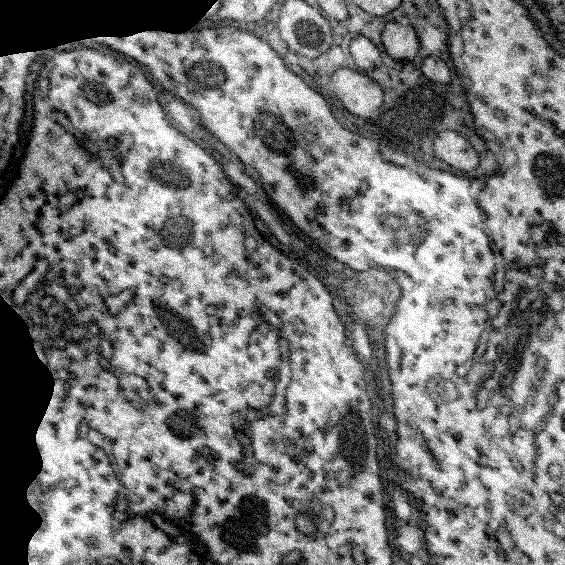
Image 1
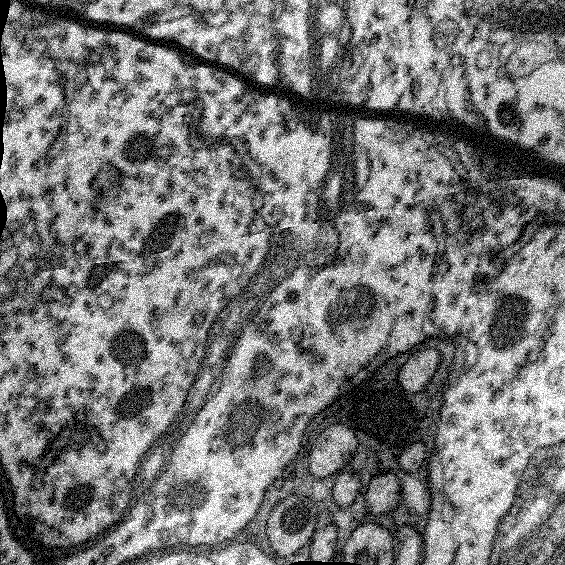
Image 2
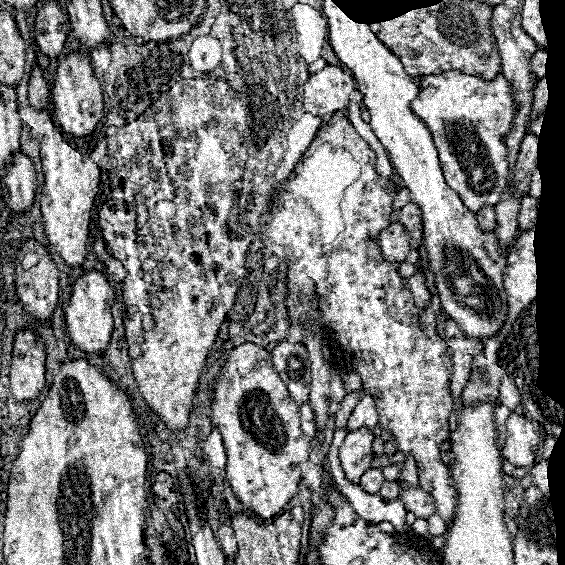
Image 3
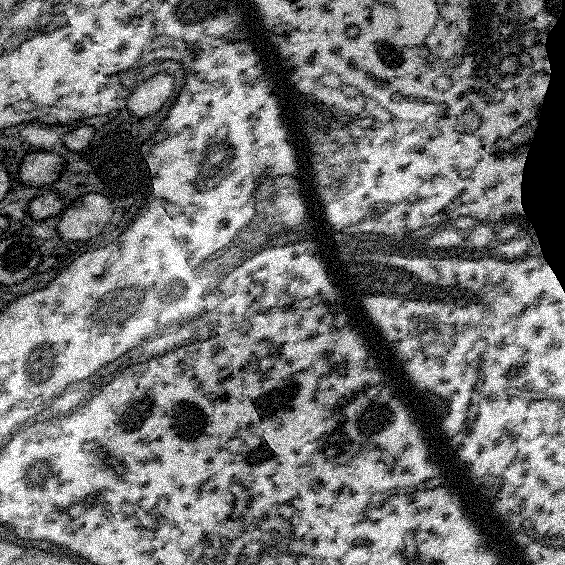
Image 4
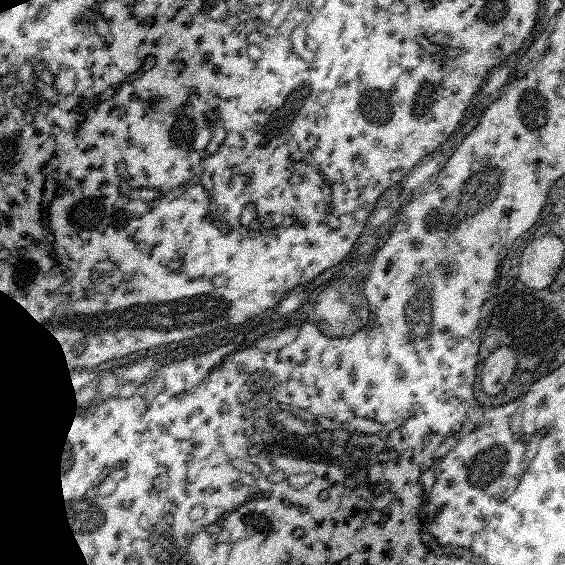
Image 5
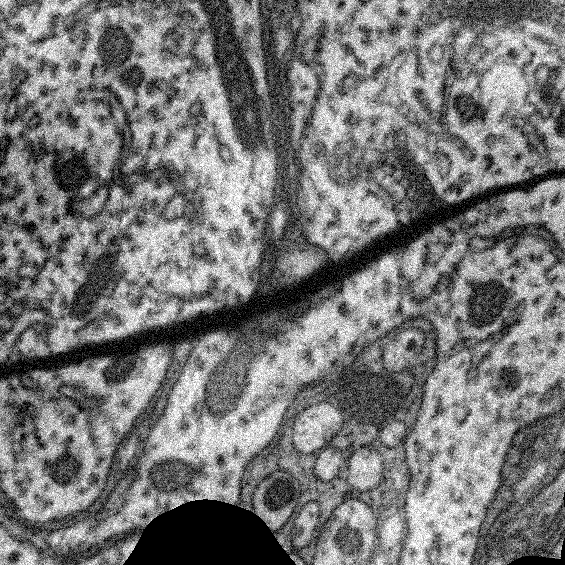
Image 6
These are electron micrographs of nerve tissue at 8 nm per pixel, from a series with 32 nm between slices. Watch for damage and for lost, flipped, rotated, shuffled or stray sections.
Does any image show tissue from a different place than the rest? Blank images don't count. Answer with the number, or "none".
3

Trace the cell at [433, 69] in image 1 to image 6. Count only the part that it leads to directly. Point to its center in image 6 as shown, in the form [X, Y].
[392, 433]

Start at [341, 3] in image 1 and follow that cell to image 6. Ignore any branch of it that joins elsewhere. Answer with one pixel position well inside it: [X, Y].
[305, 523]

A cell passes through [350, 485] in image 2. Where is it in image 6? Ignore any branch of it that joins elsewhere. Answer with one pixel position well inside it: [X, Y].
[326, 467]

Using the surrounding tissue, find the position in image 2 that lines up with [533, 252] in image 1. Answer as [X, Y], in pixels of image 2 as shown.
[477, 244]

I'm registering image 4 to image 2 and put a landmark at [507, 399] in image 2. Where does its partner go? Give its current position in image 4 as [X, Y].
[123, 8]

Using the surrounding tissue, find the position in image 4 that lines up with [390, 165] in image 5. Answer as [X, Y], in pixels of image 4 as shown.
[195, 358]

